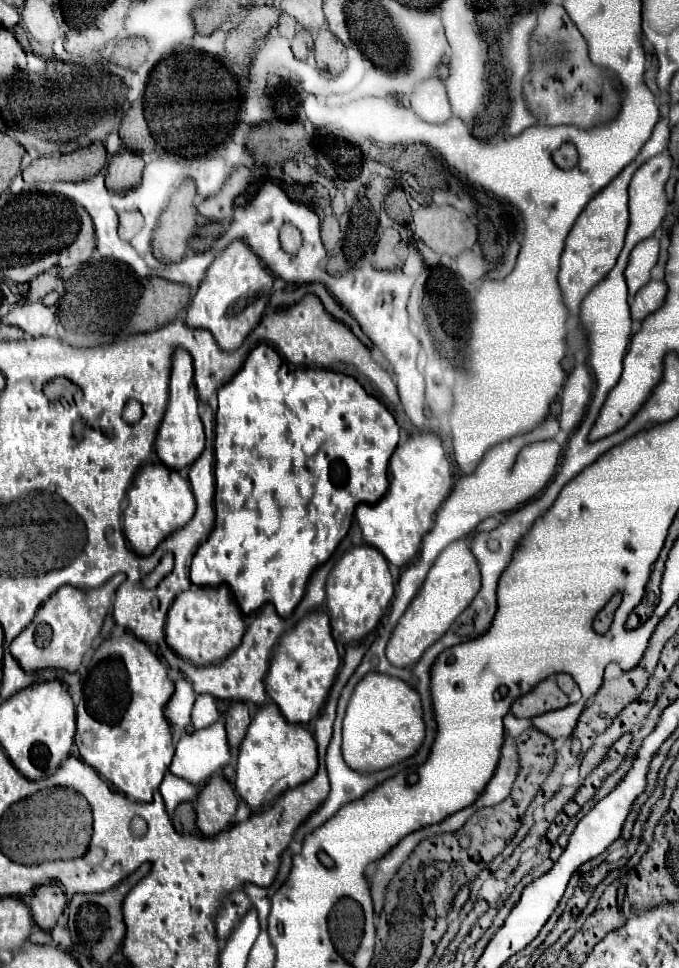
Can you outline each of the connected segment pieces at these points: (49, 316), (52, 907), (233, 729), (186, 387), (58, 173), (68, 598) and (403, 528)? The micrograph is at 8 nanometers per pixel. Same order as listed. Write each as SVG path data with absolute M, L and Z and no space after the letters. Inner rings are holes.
M30 303L30 305L16 305L8 317L6 323L20 327L24 333L32 337L42 337L50 331L54 325L54 313L44 303Z
M56 883L40 885L36 889L36 893L32 895L32 901L30 901L32 919L44 931L54 929L54 925L56 925L58 917L62 915L64 907L66 907L66 895Z
M232 703L226 713L226 735L230 739L230 747L238 747L246 735L246 727L250 725L250 713L244 703Z
M178 349L174 355L174 363L172 363L168 409L166 409L166 415L162 419L162 425L156 437L156 455L160 457L164 465L172 467L174 471L180 471L186 465L192 465L204 451L204 427L198 415L198 395L196 395L192 375L194 375L194 369L192 369L190 355Z
M94 143L58 159L38 159L22 175L26 181L86 181L100 173L106 159L104 145Z
M124 573L114 575L110 581L106 581L102 587L98 589L90 589L90 591L80 591L72 585L64 585L60 587L38 611L34 621L12 641L10 645L10 653L12 657L18 661L18 665L26 671L26 673L38 673L42 669L66 669L70 673L76 673L82 665L84 655L94 649L96 639L102 631L104 619L110 611L110 603L112 603L112 595L118 589L118 585L126 579ZM46 623L52 627L52 641L48 647L40 649L36 647L34 641L34 629L36 625Z
M432 433L412 435L400 445L388 467L390 489L378 503L362 503L356 507L356 521L362 529L362 539L370 547L378 547L386 561L396 567L406 567L420 551L424 535L434 525L436 509L442 505L452 487L450 463L446 461L442 441Z

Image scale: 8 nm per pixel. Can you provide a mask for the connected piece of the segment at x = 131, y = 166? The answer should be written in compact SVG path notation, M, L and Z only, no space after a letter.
M122 149L116 157L112 157L106 173L106 187L110 191L130 191L142 179L144 161L138 153Z

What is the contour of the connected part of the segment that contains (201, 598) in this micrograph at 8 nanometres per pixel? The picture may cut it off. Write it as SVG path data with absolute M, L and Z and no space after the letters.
M192 585L188 591L180 593L174 603L172 611L168 611L168 621L166 621L166 643L168 647L188 659L194 665L206 667L220 663L238 647L242 641L242 635L246 631L244 617L234 603L228 587L196 587Z

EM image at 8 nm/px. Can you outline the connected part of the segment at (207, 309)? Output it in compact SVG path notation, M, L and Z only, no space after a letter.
M232 241L210 265L206 279L192 297L184 323L190 329L208 329L222 351L234 351L258 325L270 297L274 277L242 241Z

